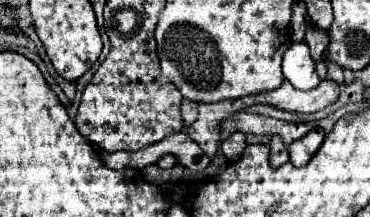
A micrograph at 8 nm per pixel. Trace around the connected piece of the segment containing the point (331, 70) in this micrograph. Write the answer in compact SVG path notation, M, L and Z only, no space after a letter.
M323 54L323 62L327 66L327 74L331 80L335 80L339 86L343 86L343 68L341 66L335 66L333 62L327 60L327 54Z

